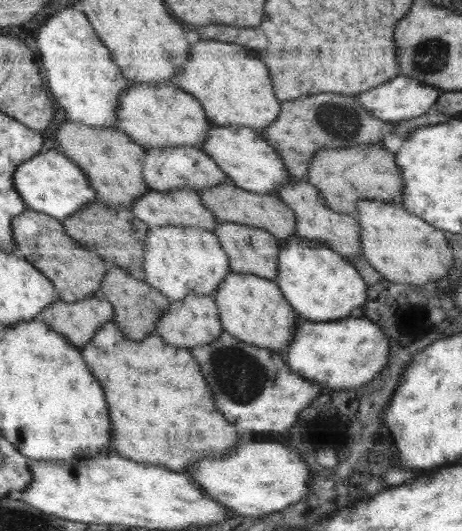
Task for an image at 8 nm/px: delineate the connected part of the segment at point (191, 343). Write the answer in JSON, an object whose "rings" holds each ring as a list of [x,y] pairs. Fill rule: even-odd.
{"rings":[[[188,294],[183,300],[171,300],[168,311],[156,324],[156,333],[170,345],[192,349],[217,340],[222,333],[222,322],[213,296]]]}

